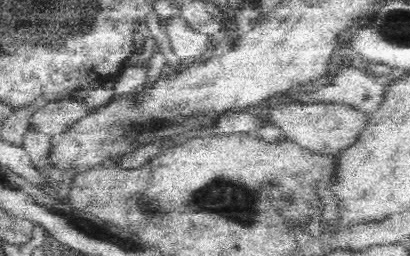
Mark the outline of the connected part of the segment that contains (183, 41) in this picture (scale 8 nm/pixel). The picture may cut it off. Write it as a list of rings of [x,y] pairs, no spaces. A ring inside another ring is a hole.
[[[181,16],[169,20],[167,37],[172,51],[182,60],[199,61],[209,54],[207,36],[192,29]]]

